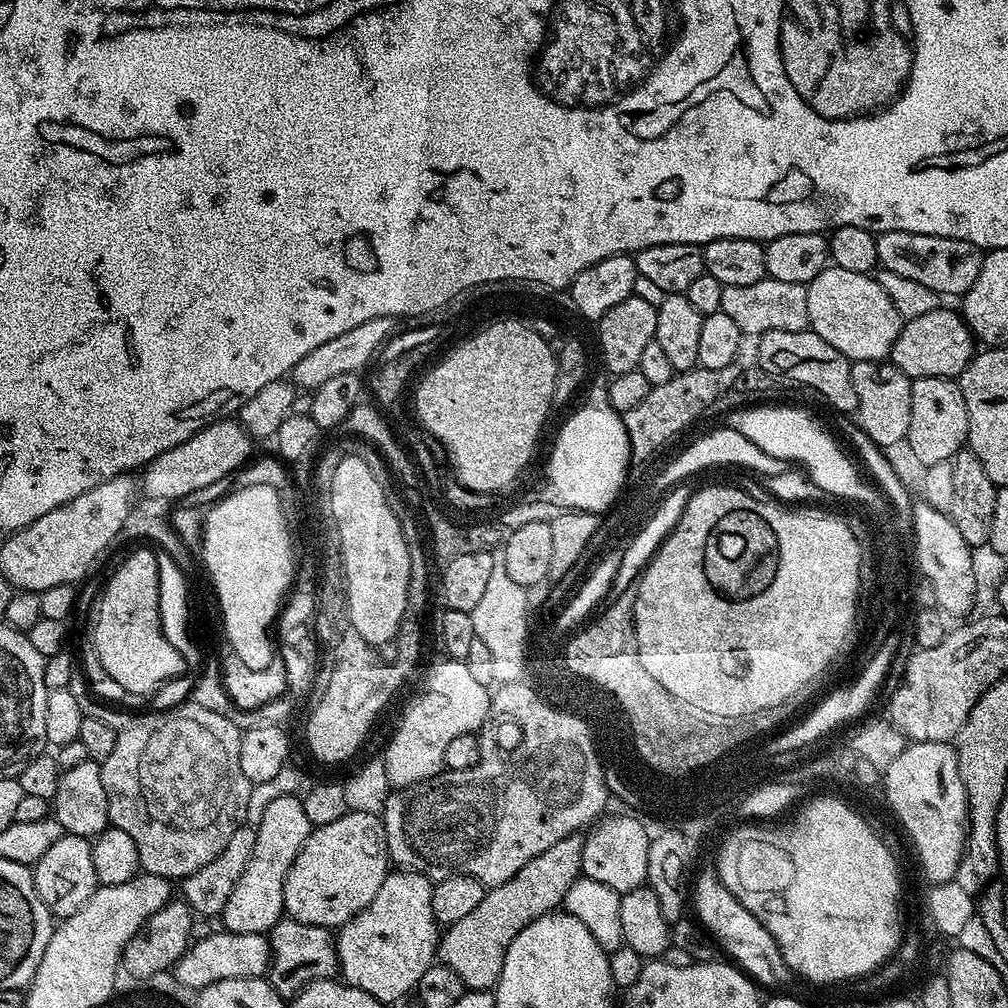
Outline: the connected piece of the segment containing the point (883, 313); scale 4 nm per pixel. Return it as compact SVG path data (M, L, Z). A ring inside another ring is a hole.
M829 266L807 286L806 310L808 328L826 338L834 350L841 352L849 362L883 360L891 357L892 347L904 325L904 317L894 310L894 302L872 274L854 274Z

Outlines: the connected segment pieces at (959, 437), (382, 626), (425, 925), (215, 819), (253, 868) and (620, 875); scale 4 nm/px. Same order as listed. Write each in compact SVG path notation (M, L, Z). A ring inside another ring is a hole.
M922 378L912 381L912 391L914 395L910 398L910 430L906 448L912 451L913 458L920 463L920 466L951 461L952 457L968 442L966 398L962 398L959 383L952 378Z
M344 456L337 461L337 469L330 473L328 500L333 503L330 517L338 524L341 535L341 556L347 584L348 620L351 631L362 634L373 646L392 644L400 631L400 622L408 605L408 583L410 582L410 550L402 534L397 509L388 505L389 493L378 486L370 466L360 456Z
M389 871L372 901L338 929L336 959L343 983L374 994L386 1006L415 989L438 956L438 925L430 906L432 886L433 881L421 872Z
M191 702L165 712L152 712L145 720L117 731L114 751L100 764L108 819L111 827L126 830L134 838L144 872L182 882L194 870L202 870L206 862L218 858L234 830L247 821L253 784L242 774L241 735L242 730L230 718Z
M294 795L274 798L266 806L262 822L254 827L254 854L250 854L250 862L246 862L246 870L242 870L242 878L238 878L238 886L234 886L222 913L223 927L238 934L271 933L272 927L285 915L286 878L314 826L306 818L303 799Z
M605 815L595 821L596 833L587 837L580 867L583 875L589 876L594 882L602 882L602 886L610 886L610 890L621 894L645 887L648 879L650 832L644 829L642 821L635 820L635 815L626 815L630 816Z

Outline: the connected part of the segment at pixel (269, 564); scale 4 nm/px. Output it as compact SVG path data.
M270 486L233 487L229 496L224 496L204 514L204 564L208 567L208 576L216 587L214 600L219 615L224 615L222 636L230 647L231 655L242 658L246 666L262 670L270 666L274 659L272 640L268 637L268 627L275 625L278 613L286 600L286 593L294 575L294 555L292 538L288 530L286 509L280 505L280 495Z

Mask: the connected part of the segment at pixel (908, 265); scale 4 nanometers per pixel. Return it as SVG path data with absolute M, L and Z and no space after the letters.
M886 232L877 235L876 241L880 268L894 270L894 274L902 274L913 282L922 282L922 286L930 286L930 290L939 292L944 298L963 297L964 293L970 290L970 286L974 286L978 270L982 270L984 256L981 249L958 238L942 238L934 234L913 232Z

